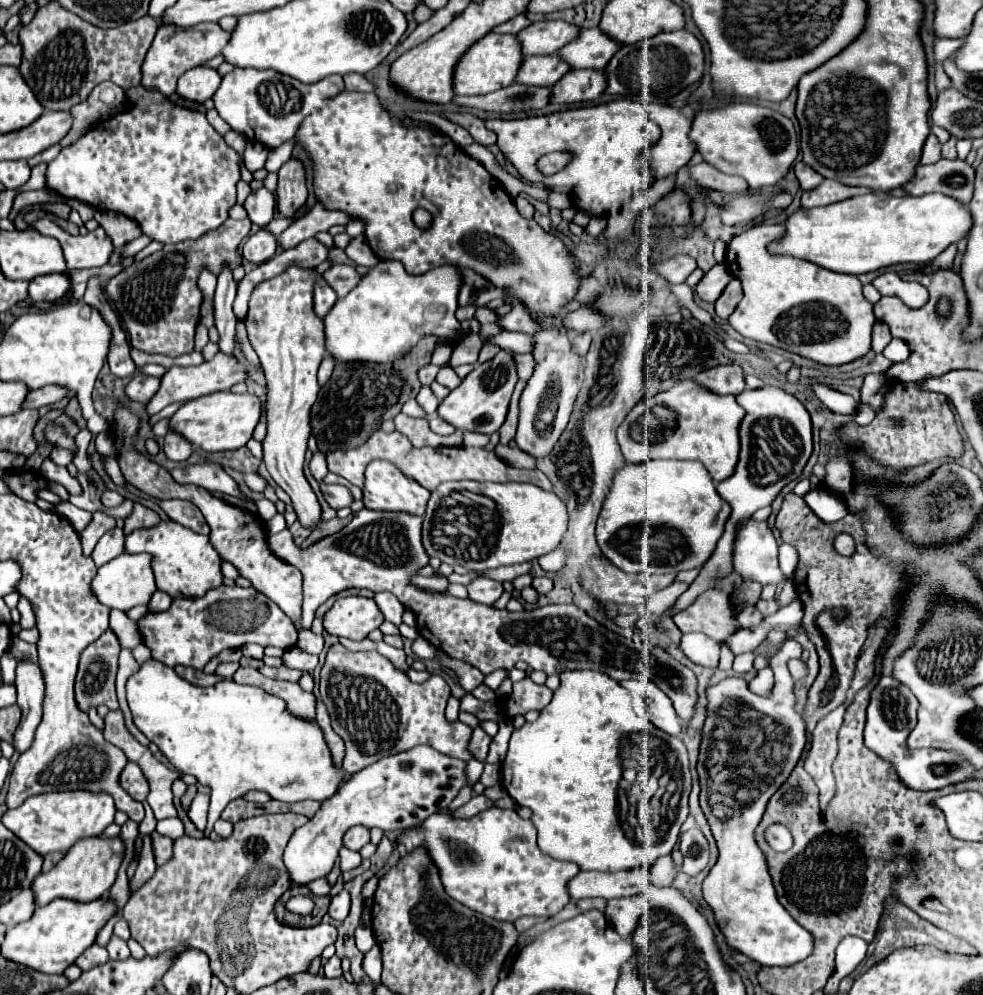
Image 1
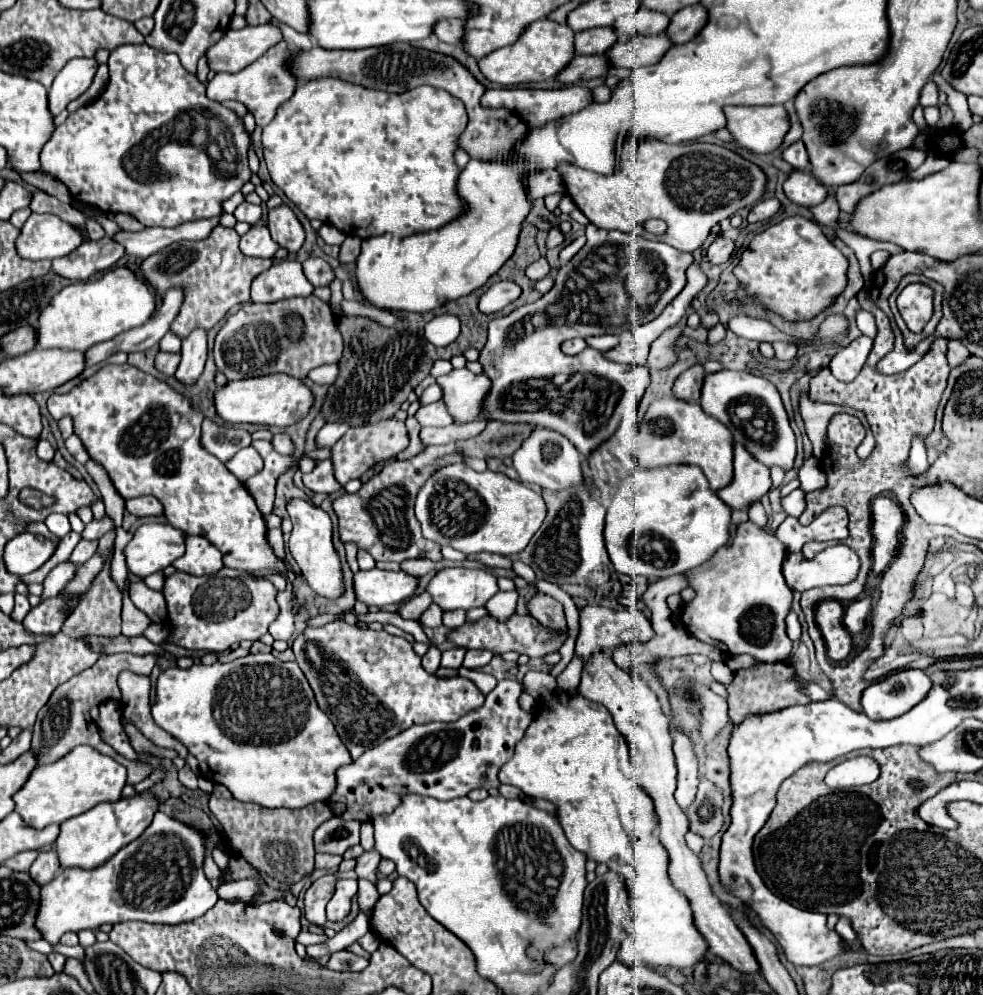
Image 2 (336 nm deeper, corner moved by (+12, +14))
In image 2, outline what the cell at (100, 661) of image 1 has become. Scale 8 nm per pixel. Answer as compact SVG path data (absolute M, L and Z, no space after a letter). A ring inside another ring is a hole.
M113 654L113 656L101 656L91 668L87 668L85 672L81 672L79 676L73 676L69 682L61 684L49 698L49 702L45 704L45 708L39 712L37 722L33 726L33 740L31 740L31 752L37 758L37 766L39 764L51 764L57 762L59 758L63 758L67 752L71 752L75 746L79 744L89 744L93 748L97 748L99 752L115 758L119 764L123 764L129 772L127 784L137 784L141 780L145 780L151 774L151 768L147 762L143 760L127 760L125 756L121 756L119 752L115 752L109 744L105 744L99 736L97 724L89 718L89 708L91 706L99 706L107 700L121 700L121 692L117 686L117 676L121 670L133 670L137 674L151 674L153 666L157 664L159 656L157 654L143 654L143 656L135 656L135 654Z

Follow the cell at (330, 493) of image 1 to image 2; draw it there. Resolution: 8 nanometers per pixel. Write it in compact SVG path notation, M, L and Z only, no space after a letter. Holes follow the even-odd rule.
M317 460L315 470L303 476L303 484L311 492L323 492L323 494L333 494L341 490L341 484L335 480L335 474L333 474L331 460Z

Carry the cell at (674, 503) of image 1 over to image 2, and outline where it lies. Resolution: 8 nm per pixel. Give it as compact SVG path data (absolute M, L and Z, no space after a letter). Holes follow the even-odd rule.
M663 466L663 468L637 468L635 474L625 478L617 488L617 494L609 506L605 520L605 544L609 558L617 572L629 576L655 576L665 578L681 574L705 564L711 554L729 542L731 528L731 508L719 500L697 466Z

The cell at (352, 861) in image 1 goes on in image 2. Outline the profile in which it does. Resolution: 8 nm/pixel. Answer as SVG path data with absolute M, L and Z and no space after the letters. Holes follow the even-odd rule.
M317 854L315 856L315 868L317 870L333 870L333 868L337 868L339 866L339 862L341 862L343 858L341 856L333 856L333 854Z

